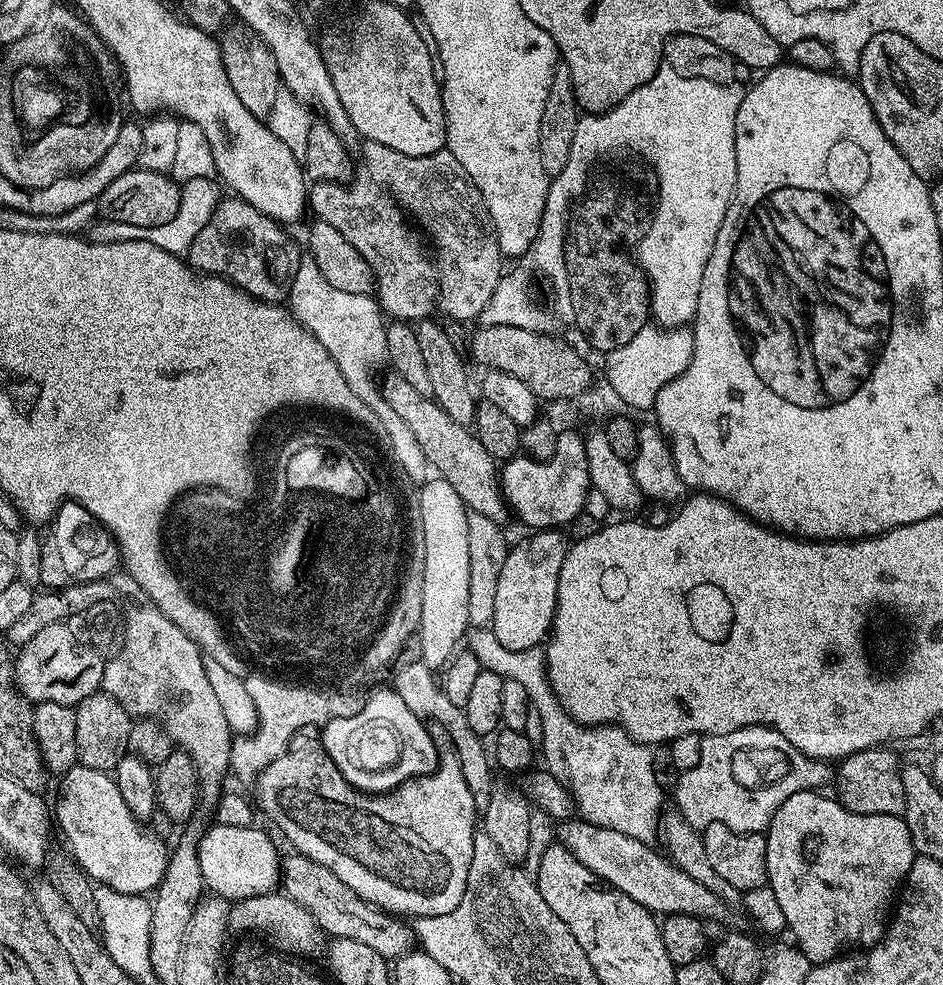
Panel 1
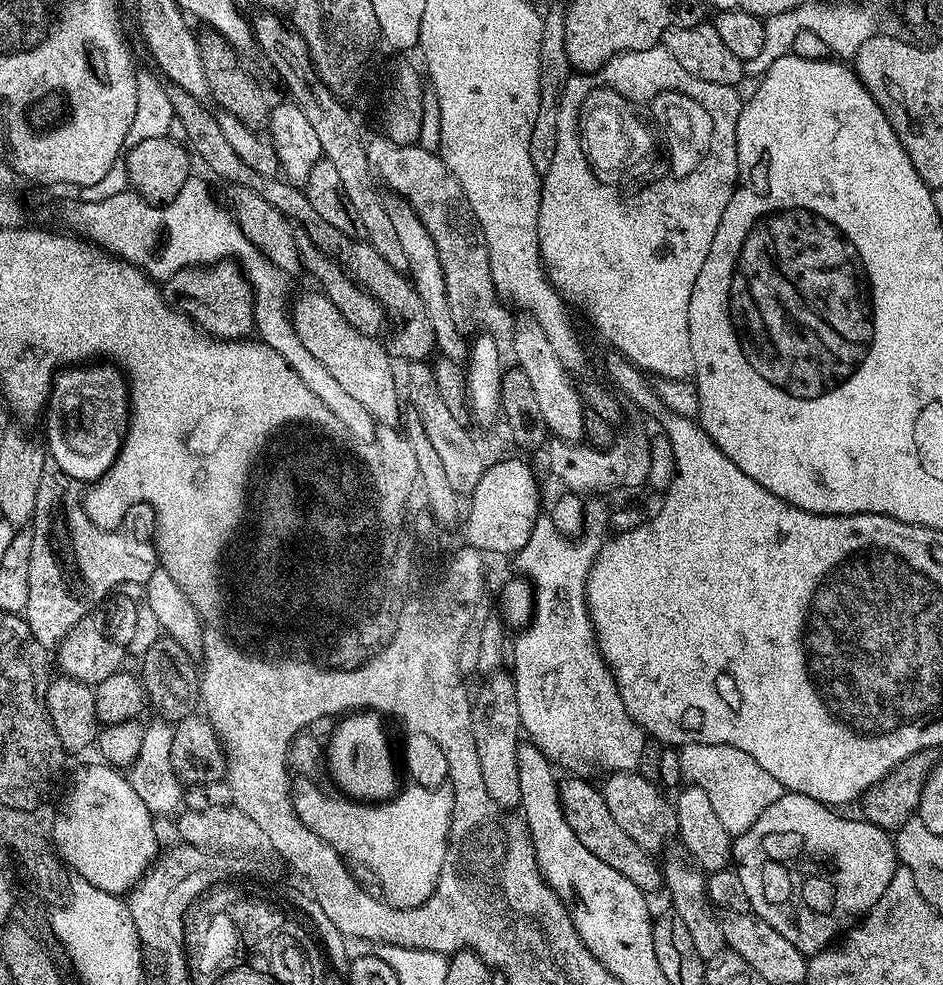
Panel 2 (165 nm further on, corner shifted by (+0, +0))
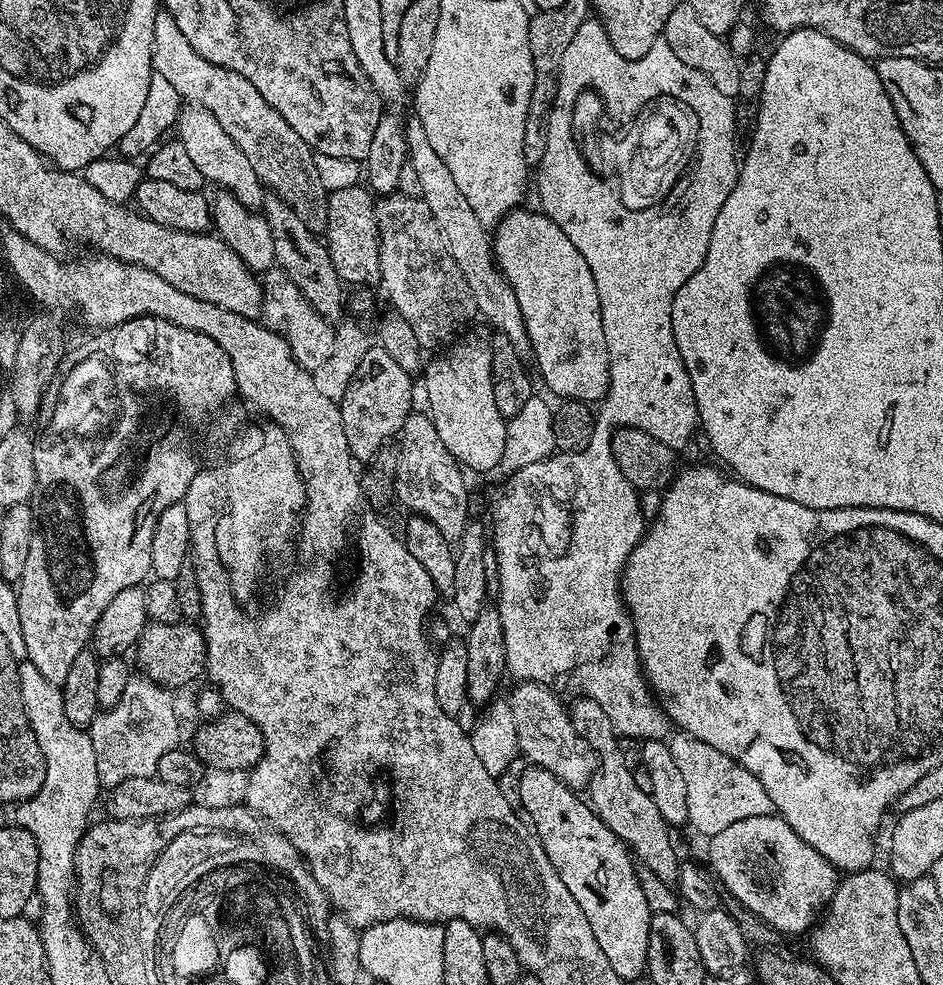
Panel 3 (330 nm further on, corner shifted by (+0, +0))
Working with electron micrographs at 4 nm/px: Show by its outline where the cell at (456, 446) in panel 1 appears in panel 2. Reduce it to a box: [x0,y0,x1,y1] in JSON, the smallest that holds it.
[290,291,402,426]

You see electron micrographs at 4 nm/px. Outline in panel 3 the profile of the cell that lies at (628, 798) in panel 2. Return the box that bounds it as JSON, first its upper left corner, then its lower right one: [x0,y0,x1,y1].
[508,681,599,791]

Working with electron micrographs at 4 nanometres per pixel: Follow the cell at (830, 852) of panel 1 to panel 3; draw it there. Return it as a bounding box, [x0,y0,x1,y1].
[707,814,838,933]

